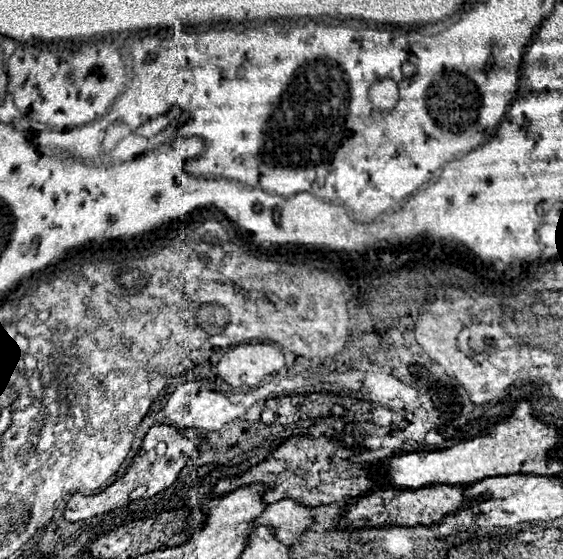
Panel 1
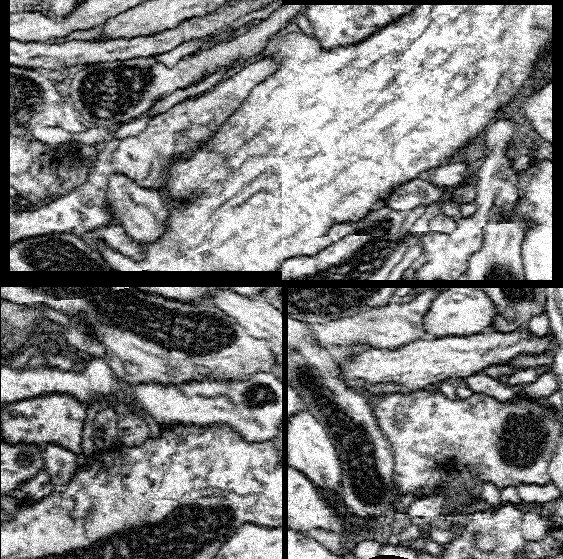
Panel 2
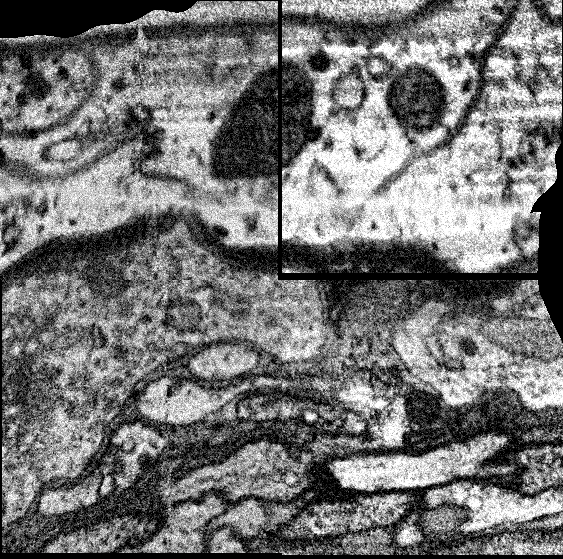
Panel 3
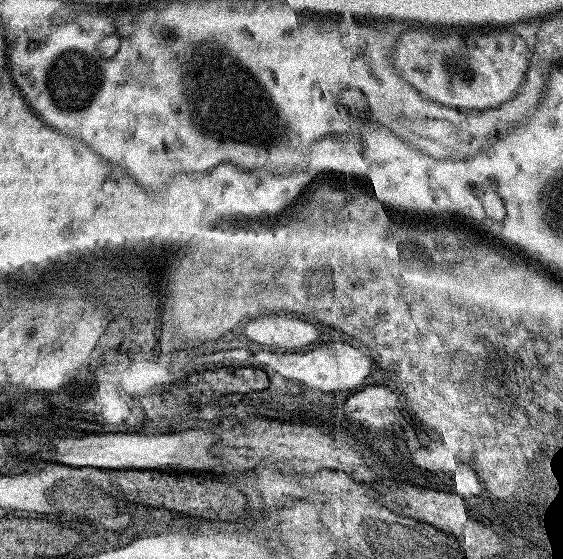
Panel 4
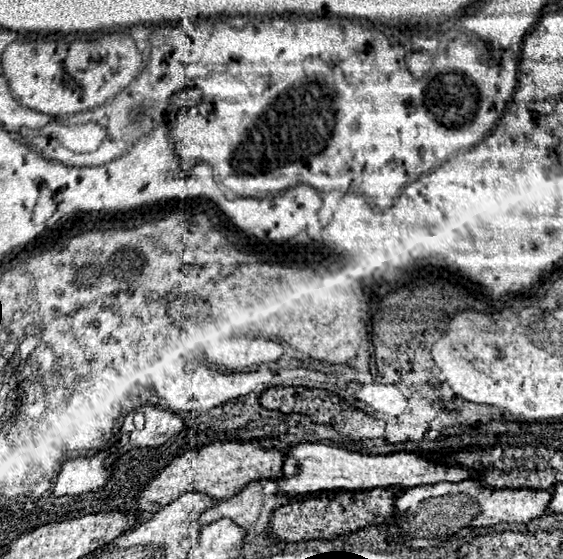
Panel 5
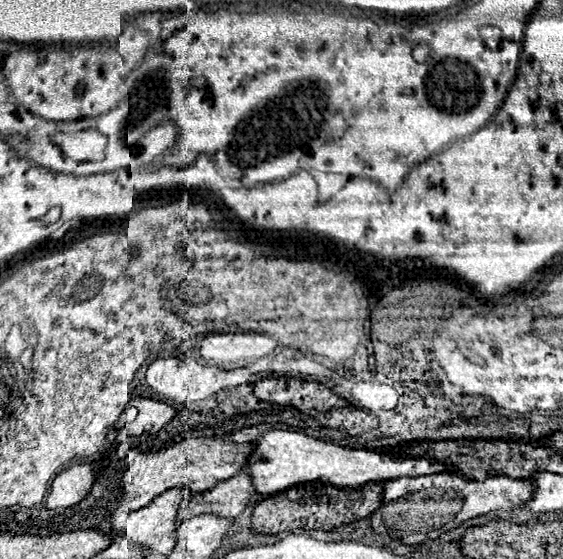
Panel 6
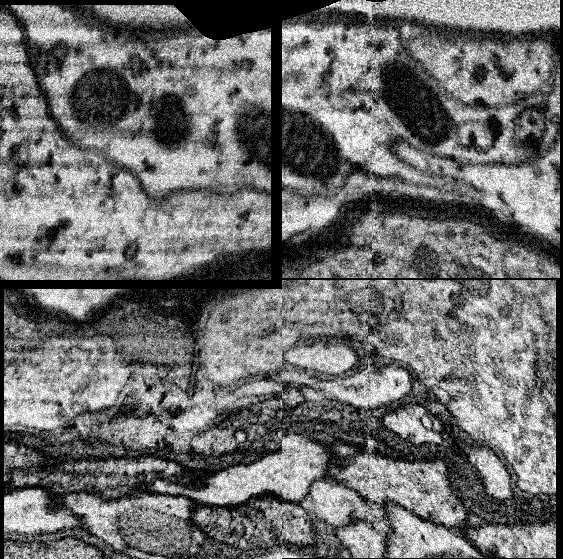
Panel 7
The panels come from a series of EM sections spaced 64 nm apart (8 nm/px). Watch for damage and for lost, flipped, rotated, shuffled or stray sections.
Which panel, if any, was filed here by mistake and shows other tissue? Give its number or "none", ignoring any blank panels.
2

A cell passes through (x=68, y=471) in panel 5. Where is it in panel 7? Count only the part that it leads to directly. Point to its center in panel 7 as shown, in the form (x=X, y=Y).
(x=496, y=480)

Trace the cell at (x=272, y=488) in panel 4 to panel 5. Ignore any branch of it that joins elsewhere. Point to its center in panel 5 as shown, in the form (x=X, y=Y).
(x=243, y=509)

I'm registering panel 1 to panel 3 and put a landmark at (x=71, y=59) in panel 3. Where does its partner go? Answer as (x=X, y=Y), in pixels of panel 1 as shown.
(x=108, y=55)

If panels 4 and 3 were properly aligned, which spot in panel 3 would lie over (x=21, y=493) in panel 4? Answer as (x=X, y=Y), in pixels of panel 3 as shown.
(x=489, y=511)

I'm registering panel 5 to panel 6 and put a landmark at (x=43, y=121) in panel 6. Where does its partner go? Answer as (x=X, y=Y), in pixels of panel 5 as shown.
(x=38, y=113)

